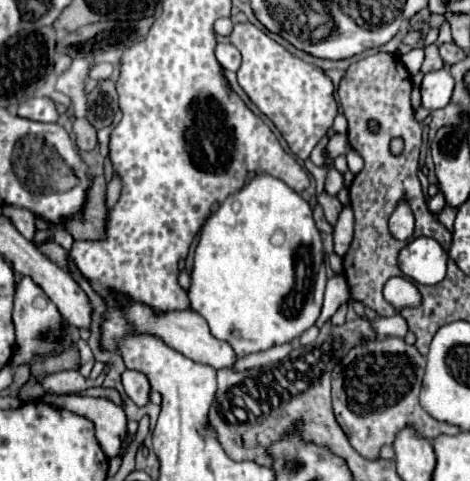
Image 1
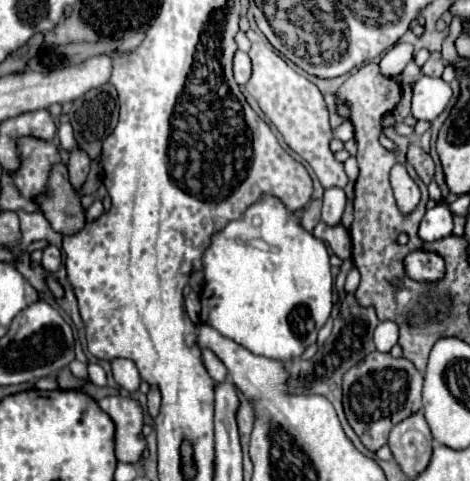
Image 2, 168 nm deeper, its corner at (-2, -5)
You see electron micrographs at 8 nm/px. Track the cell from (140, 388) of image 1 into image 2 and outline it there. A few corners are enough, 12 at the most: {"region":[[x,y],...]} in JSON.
{"region":[[111,360],[113,378],[127,392],[139,390],[141,376],[131,360]]}

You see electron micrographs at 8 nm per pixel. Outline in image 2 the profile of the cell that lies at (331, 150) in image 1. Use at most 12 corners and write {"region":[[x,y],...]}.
{"region":[[313,200],[299,222],[309,232],[321,218],[321,200]]}

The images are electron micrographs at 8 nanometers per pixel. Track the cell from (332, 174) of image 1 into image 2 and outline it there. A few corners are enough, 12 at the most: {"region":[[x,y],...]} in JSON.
{"region":[[327,188],[321,220],[339,226],[345,208],[345,192]]}

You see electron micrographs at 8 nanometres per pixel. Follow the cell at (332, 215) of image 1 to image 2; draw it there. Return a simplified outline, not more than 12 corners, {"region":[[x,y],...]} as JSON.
{"region":[[319,222],[315,238],[329,242],[341,260],[351,258],[351,238],[343,226]]}

